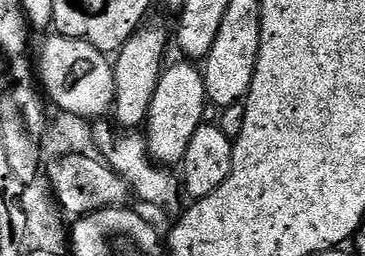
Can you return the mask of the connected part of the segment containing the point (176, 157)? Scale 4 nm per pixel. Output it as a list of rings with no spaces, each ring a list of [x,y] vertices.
[[[179,61],[175,66],[167,65],[163,69],[144,127],[150,157],[158,165],[167,168],[177,167],[184,160],[184,152],[188,152],[188,144],[192,144],[192,136],[196,136],[203,126],[205,118],[202,117],[208,111],[206,81],[202,79],[202,70],[193,61]]]

